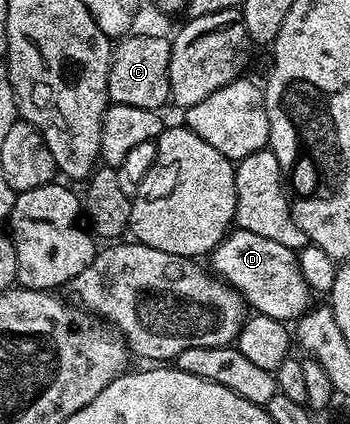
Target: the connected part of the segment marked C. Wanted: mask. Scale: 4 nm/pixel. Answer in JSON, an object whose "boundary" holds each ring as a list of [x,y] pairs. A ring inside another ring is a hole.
{"boundary":[[[130,33],[113,48],[108,73],[110,103],[136,105],[136,109],[158,111],[170,98],[170,44],[166,37]]]}

